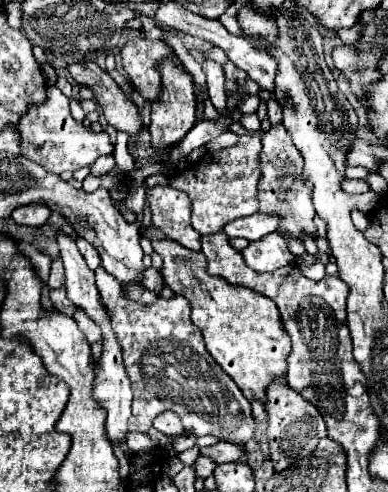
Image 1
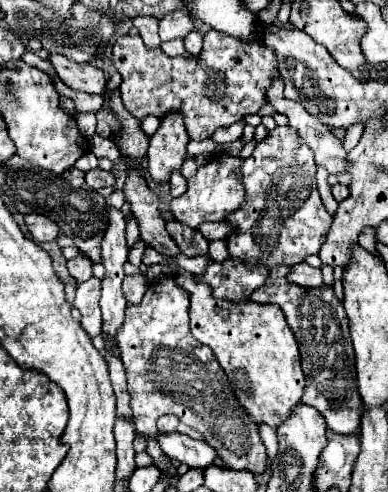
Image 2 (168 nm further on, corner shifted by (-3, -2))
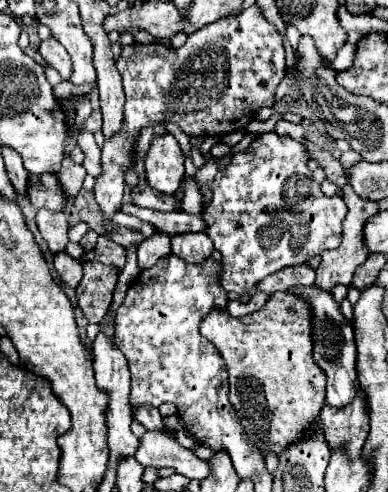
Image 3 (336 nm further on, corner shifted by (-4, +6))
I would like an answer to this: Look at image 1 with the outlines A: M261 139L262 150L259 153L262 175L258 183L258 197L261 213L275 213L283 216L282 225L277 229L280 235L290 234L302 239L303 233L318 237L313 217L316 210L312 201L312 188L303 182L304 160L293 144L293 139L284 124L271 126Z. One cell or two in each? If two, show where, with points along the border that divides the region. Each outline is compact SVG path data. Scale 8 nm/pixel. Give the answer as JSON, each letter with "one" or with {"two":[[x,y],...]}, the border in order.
{"A":"one"}

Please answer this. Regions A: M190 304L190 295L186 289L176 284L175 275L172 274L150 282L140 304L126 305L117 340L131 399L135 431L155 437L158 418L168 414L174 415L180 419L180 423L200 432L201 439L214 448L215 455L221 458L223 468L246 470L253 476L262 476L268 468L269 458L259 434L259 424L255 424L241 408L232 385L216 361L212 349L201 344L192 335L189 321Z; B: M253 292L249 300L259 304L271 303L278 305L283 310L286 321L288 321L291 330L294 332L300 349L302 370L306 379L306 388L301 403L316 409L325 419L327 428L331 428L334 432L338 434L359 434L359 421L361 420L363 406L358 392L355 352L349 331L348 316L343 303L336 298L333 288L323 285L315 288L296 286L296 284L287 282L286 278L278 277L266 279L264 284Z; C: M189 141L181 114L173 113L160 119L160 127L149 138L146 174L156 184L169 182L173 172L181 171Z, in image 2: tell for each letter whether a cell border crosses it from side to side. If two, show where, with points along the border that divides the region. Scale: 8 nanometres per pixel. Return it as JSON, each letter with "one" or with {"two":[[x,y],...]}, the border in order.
{"A":"one","B":"one","C":"one"}

